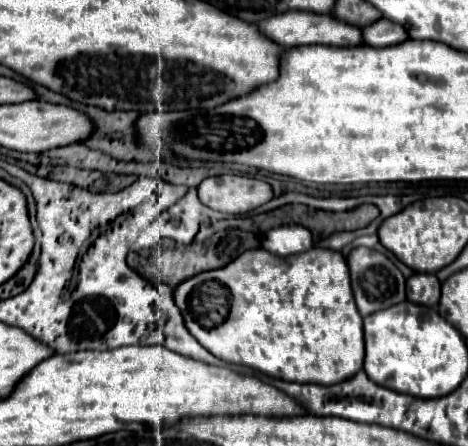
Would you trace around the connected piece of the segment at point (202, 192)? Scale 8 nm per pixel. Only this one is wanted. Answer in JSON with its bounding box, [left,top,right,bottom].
[198,175,272,215]

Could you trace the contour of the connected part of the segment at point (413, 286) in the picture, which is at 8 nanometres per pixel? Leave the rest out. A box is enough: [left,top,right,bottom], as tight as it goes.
[408,273,440,307]

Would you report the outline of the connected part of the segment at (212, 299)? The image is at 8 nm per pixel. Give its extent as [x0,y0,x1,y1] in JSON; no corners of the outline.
[174,247,364,385]

